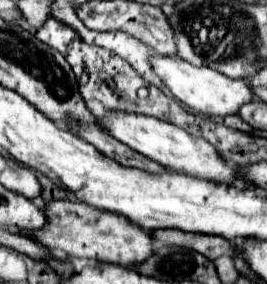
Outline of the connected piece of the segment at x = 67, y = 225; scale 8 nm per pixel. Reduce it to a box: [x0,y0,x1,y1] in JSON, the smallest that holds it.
[30,201,154,265]

